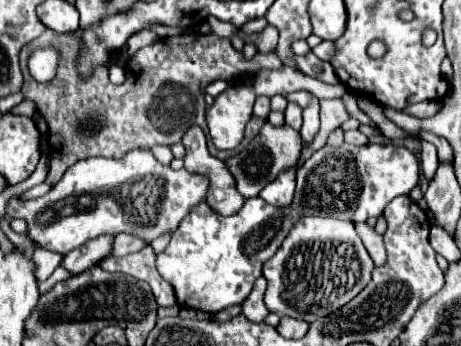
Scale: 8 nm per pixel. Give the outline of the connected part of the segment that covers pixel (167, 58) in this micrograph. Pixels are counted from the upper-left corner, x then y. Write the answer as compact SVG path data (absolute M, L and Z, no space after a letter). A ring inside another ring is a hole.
M45 30L39 38L29 42L21 50L21 70L23 70L23 96L25 100L35 102L39 114L45 118L45 124L49 128L49 146L51 146L51 158L49 158L49 174L47 174L47 184L55 186L65 170L73 166L77 160L89 158L89 156L105 156L105 158L121 158L125 152L135 150L135 148L153 148L155 144L175 144L181 142L183 134L191 126L201 126L207 134L207 124L205 124L205 86L213 80L233 80L235 76L243 72L253 72L253 60L247 60L243 52L235 50L231 46L231 40L219 38L217 34L198 34L194 31L186 31L179 36L171 38L161 38L155 44L149 44L141 50L135 52L135 56L129 60L127 70L133 76L133 80L125 80L121 86L115 86L109 82L109 70L105 66L97 66L91 76L81 76L77 72L77 62L79 62L79 50L83 40L81 40L81 30L71 32L71 34L55 34L51 30ZM39 46L55 46L61 52L61 62L57 76L47 82L39 84L31 78L27 70L27 58L33 48Z

